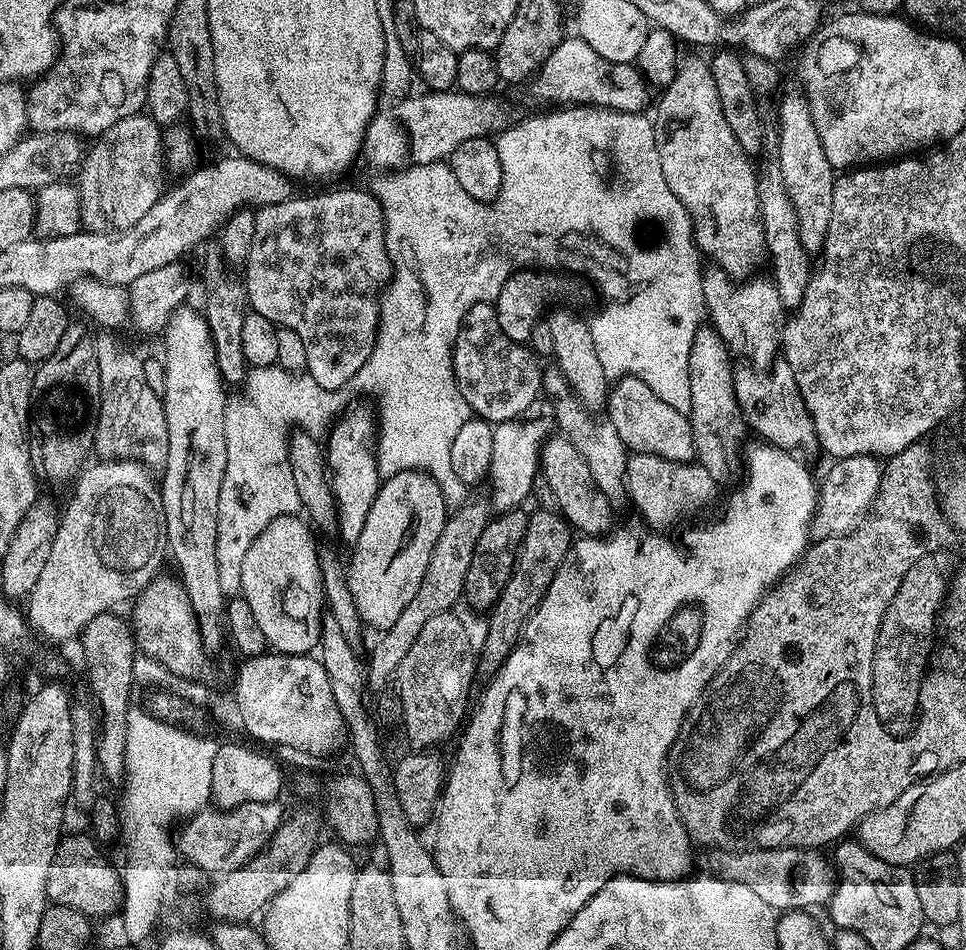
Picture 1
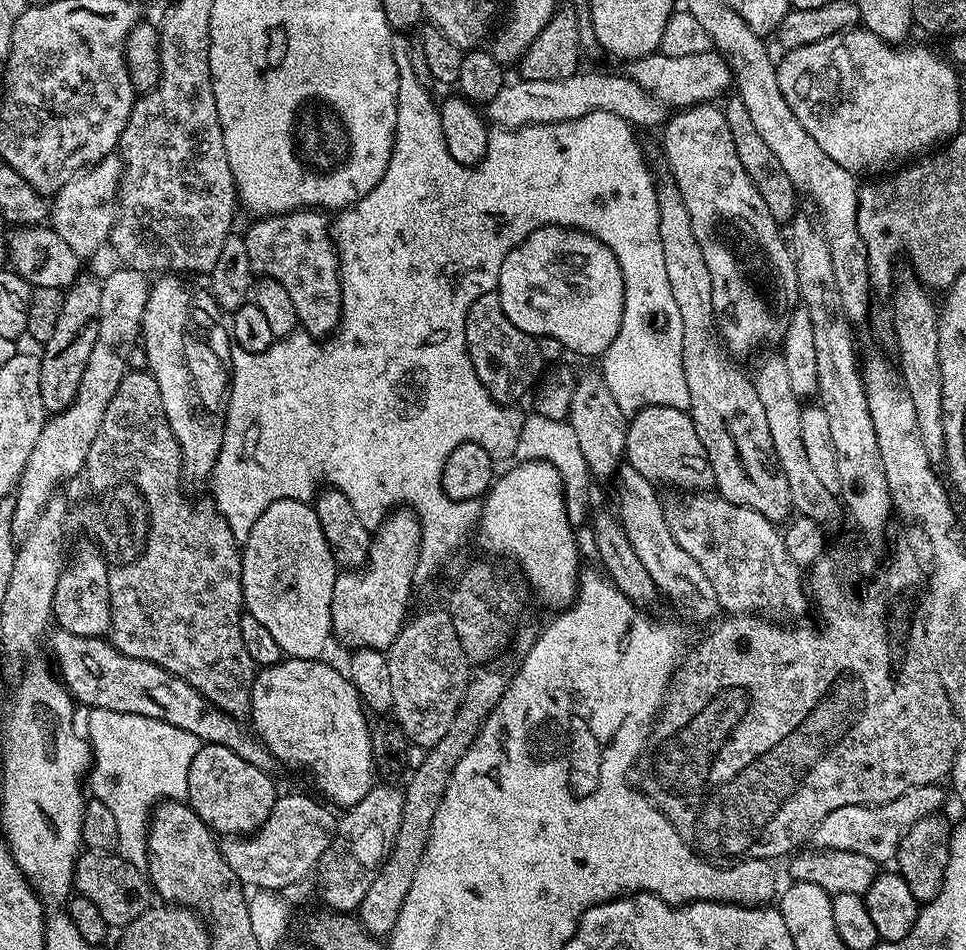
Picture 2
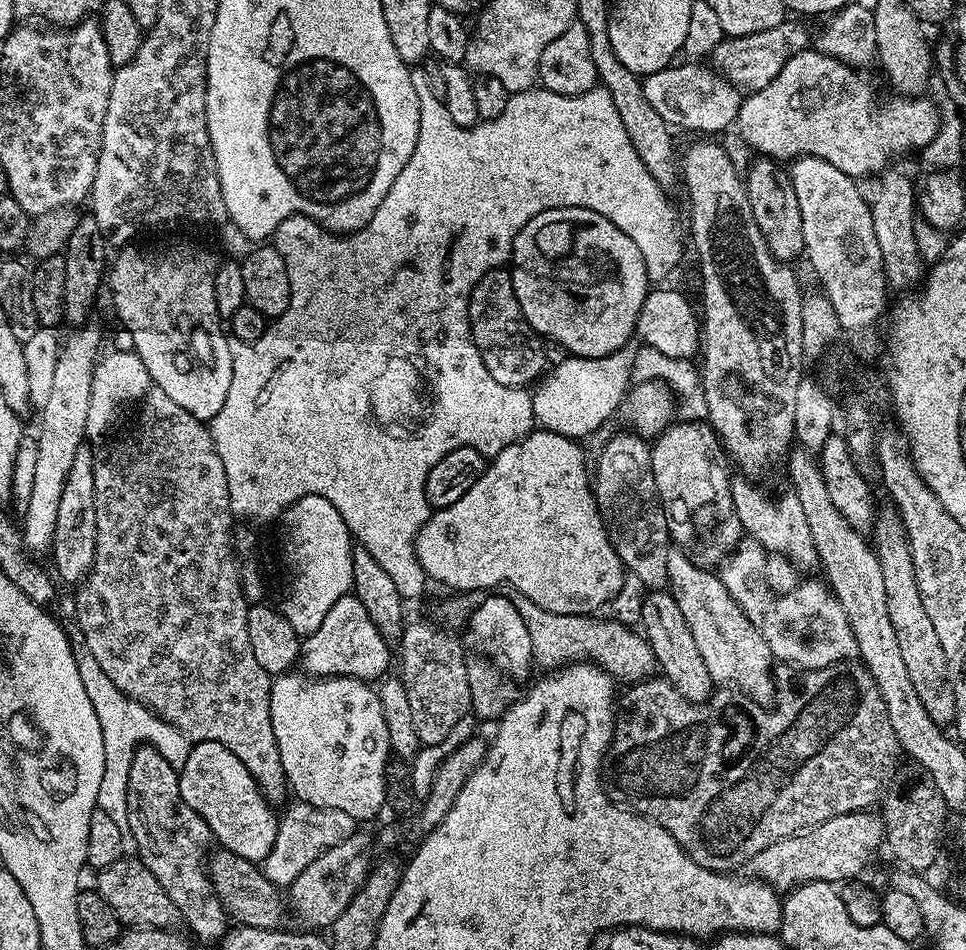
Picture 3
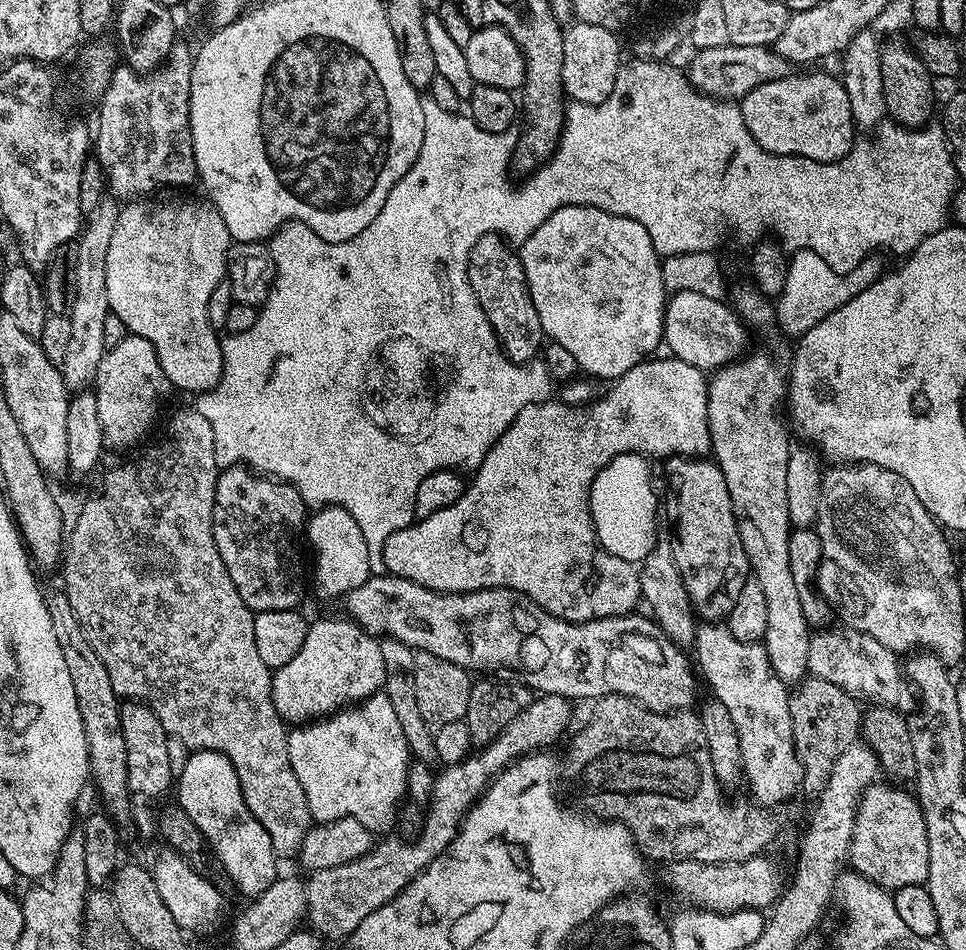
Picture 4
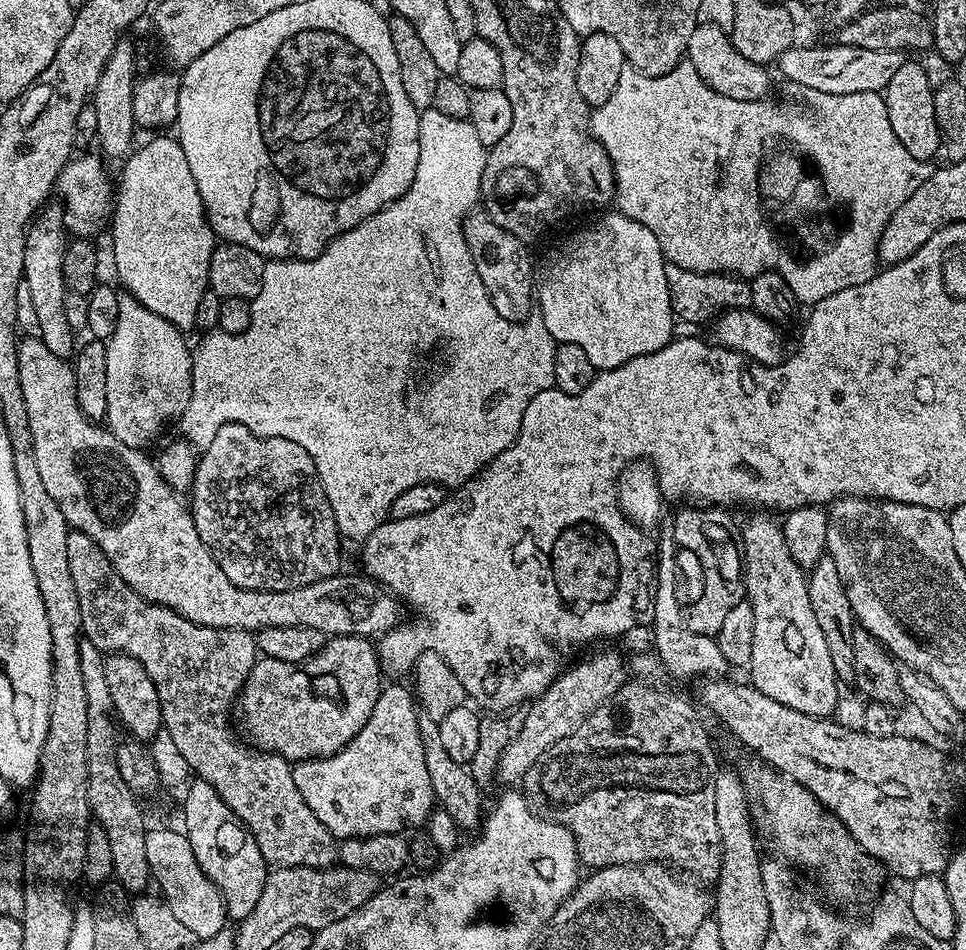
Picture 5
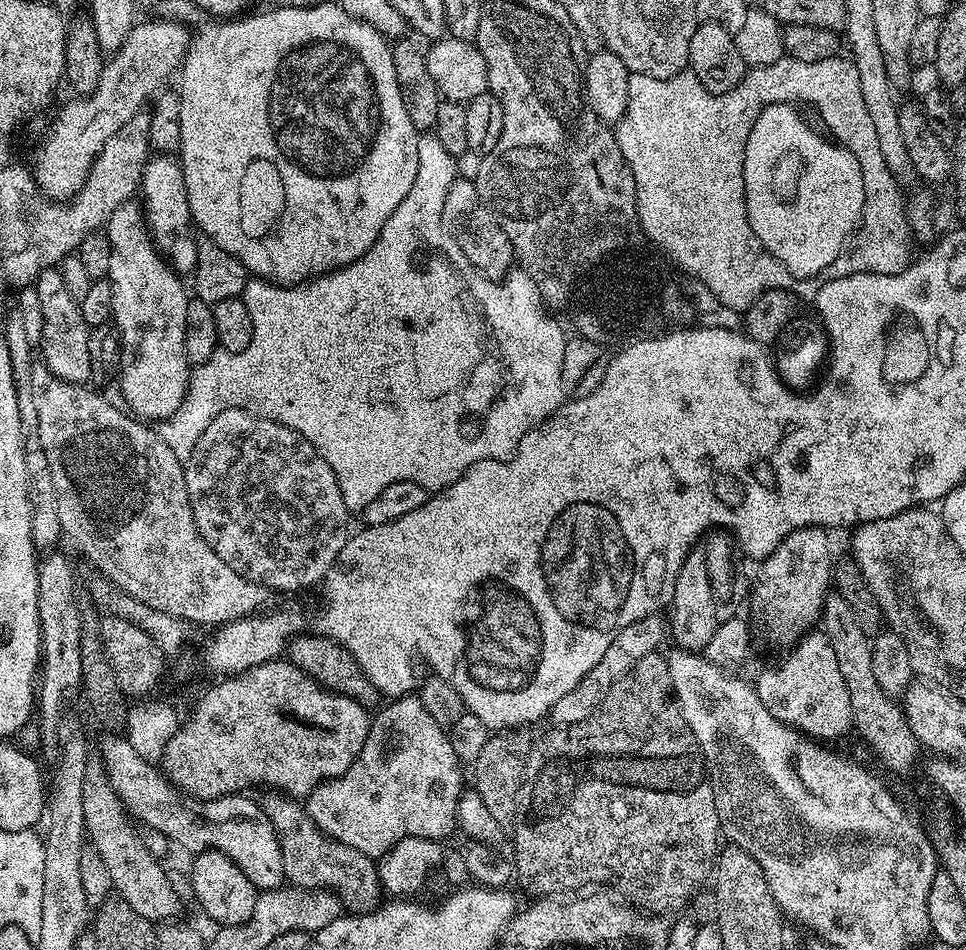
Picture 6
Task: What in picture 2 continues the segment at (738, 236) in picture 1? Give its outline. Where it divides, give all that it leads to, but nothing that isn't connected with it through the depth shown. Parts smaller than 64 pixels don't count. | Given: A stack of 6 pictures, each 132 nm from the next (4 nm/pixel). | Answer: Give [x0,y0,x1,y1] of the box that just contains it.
[663,102,785,353]

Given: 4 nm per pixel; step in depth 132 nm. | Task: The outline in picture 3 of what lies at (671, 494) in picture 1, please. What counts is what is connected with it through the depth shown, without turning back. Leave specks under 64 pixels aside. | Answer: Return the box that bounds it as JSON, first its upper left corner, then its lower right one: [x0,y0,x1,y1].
[718,538,857,670]

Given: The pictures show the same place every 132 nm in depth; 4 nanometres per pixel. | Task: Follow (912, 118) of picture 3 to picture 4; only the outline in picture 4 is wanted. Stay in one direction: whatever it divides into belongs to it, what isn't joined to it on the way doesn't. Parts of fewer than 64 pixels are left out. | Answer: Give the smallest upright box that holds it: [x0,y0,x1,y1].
[739,70,854,164]

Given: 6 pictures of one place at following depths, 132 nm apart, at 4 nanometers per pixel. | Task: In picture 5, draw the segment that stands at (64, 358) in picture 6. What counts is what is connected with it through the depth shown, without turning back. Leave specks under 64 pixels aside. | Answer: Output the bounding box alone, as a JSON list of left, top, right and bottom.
[22,207,77,358]

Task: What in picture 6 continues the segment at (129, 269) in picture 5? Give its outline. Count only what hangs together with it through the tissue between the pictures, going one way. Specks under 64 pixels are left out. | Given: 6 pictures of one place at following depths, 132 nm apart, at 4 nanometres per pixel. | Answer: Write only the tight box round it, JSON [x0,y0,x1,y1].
[139,154,196,274]

